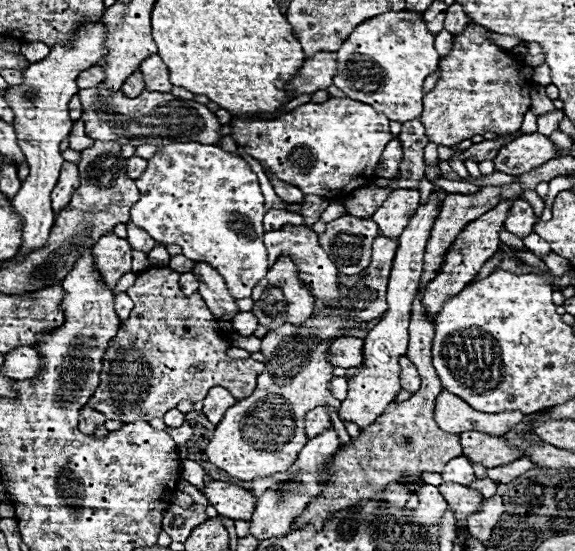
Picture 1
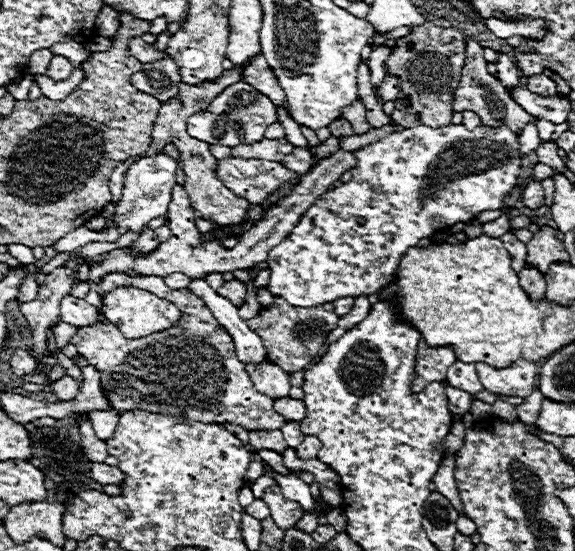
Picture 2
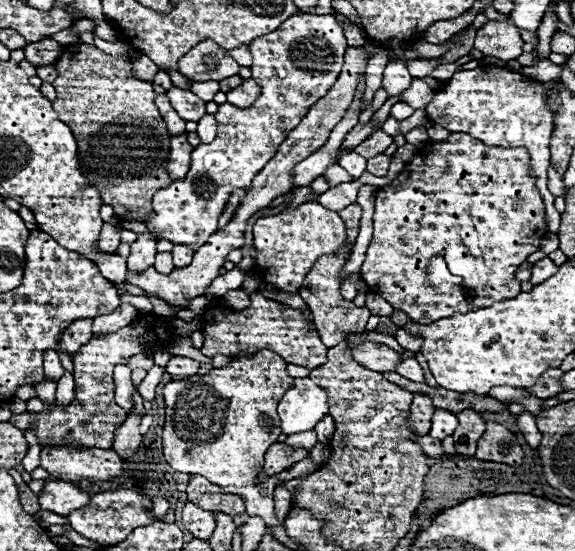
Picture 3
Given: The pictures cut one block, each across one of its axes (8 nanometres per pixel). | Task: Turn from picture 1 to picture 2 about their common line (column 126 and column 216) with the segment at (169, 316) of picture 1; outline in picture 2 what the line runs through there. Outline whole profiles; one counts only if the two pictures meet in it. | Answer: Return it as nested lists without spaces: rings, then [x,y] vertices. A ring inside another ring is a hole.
[[[110,274],[98,284],[98,294],[104,296],[118,286],[134,286],[154,292],[156,296],[176,304],[182,318],[176,322],[176,326],[138,340],[126,340],[104,314],[100,314],[100,320],[92,326],[78,328],[72,344],[78,348],[78,354],[100,372],[102,388],[110,404],[114,404],[114,410],[146,410],[166,416],[188,416],[190,420],[206,424],[230,422],[248,432],[278,430],[282,424],[286,424],[286,420],[274,412],[272,398],[254,388],[244,364],[236,358],[234,342],[228,330],[214,318],[208,306],[194,292],[188,288],[170,290],[158,276],[142,278]],[[240,280],[224,282],[222,288],[216,290],[216,294],[222,296],[222,298],[228,298],[236,308],[240,308],[240,306],[246,302],[246,286],[244,286],[244,282],[240,282]]]

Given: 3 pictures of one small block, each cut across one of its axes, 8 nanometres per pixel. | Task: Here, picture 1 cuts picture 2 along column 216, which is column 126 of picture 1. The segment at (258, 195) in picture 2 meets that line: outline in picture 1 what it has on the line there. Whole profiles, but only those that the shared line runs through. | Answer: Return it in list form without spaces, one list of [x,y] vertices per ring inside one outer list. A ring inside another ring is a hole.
[[[132,156],[128,158],[128,164],[126,164],[126,172],[132,180],[136,180],[140,176],[140,172],[144,172],[146,168],[146,160],[144,158],[138,158],[138,156]]]

